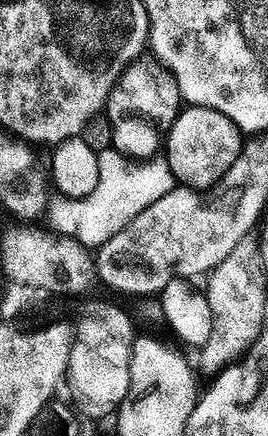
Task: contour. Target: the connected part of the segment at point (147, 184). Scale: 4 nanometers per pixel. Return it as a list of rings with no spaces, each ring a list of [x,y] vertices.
[[[112,146],[97,153],[95,157],[100,177],[97,180],[96,189],[83,198],[72,198],[55,193],[47,199],[44,211],[44,219],[46,218],[49,224],[47,227],[55,235],[73,238],[90,250],[99,248],[116,233],[122,231],[136,215],[140,214],[148,205],[160,200],[176,186],[176,177],[172,174],[171,167],[168,166],[164,156],[153,156],[147,161],[133,163],[129,170],[127,168],[129,161]]]

